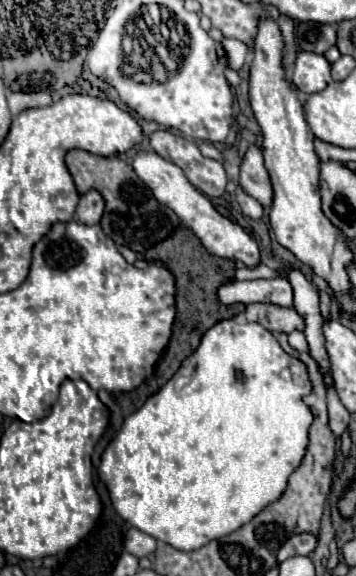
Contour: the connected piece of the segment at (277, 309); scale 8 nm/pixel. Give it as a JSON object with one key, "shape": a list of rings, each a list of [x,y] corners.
{"shape":[[[272,303],[246,305],[246,321],[256,321],[270,333],[302,329],[302,317],[294,309],[286,309]]]}

